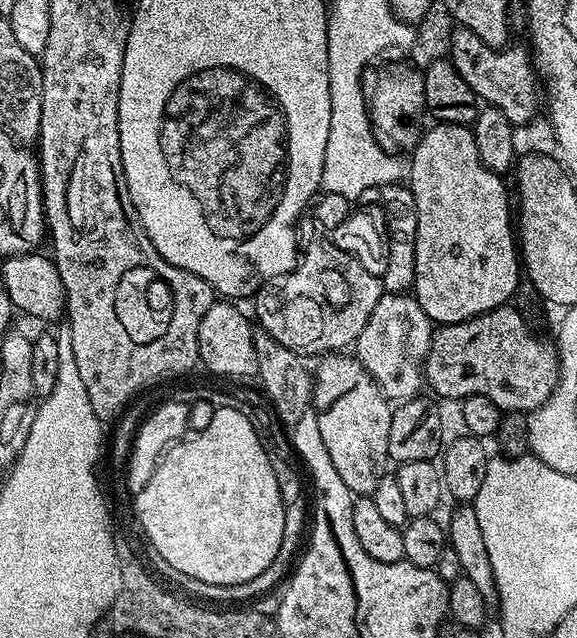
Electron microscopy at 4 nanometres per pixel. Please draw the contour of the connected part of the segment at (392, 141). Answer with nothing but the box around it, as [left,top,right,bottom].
[370,64,426,153]

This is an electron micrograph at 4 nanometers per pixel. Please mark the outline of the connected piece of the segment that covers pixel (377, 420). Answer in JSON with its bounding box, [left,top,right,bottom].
[312,354,393,496]

